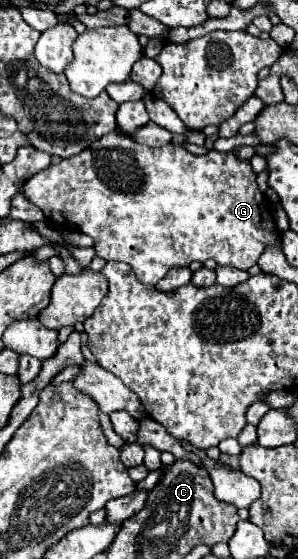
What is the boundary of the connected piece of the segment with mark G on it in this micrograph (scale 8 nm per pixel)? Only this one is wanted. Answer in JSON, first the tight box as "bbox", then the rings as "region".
{"bbox":[22,131,280,285],"region":[[[110,131],[110,133],[102,135],[98,141],[90,143],[90,147],[86,151],[76,153],[70,159],[64,159],[58,165],[48,167],[48,169],[32,175],[24,183],[22,195],[30,203],[34,203],[38,209],[42,209],[42,213],[46,215],[46,219],[50,223],[54,223],[58,227],[64,227],[64,229],[74,229],[74,231],[82,231],[82,233],[90,235],[96,241],[96,255],[98,257],[102,257],[106,261],[128,263],[134,269],[136,277],[146,285],[156,285],[174,267],[188,267],[192,261],[204,263],[206,259],[214,259],[218,265],[232,265],[232,267],[248,271],[252,265],[258,263],[258,257],[262,255],[266,245],[280,243],[280,233],[276,231],[276,225],[274,225],[270,209],[266,207],[264,195],[258,191],[256,175],[254,175],[248,161],[240,161],[240,159],[236,159],[234,153],[222,153],[222,151],[208,151],[206,155],[192,155],[190,151],[186,151],[184,147],[174,145],[174,143],[170,143],[166,147],[152,149],[152,147],[146,147],[142,143],[136,143],[132,137],[128,137],[124,133],[118,133],[118,131]]]}

